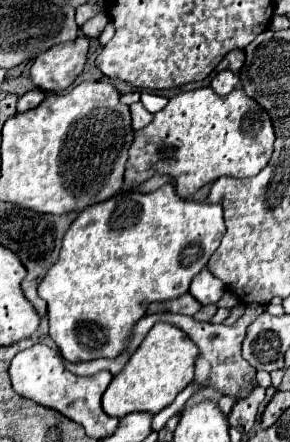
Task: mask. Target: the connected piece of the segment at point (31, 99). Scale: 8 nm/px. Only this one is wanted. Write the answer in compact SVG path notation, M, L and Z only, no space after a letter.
M31 90L27 94L23 94L17 102L17 114L23 114L27 110L33 110L35 106L39 106L39 102L45 98L45 92L41 90Z

